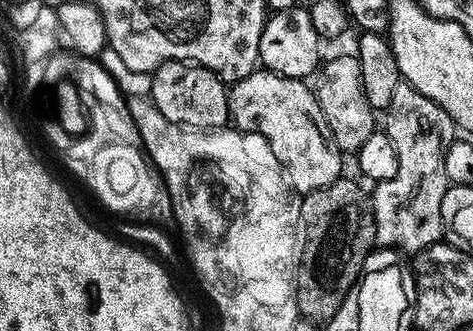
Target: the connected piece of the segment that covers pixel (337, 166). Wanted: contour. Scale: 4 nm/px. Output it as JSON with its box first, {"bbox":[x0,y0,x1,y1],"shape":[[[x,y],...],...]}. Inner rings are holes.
{"bbox":[228,69,344,196],"shape":[[[255,69],[248,77],[233,83],[228,91],[233,126],[243,133],[251,131],[266,138],[272,153],[276,153],[291,188],[299,196],[307,195],[316,189],[324,189],[343,174],[344,152],[336,145],[332,129],[328,129],[328,121],[324,121],[324,113],[320,113],[320,101],[315,88],[311,84],[309,87],[308,84],[309,82],[300,79],[278,75],[274,71]]]}

